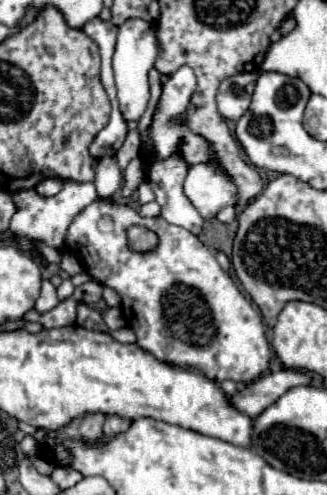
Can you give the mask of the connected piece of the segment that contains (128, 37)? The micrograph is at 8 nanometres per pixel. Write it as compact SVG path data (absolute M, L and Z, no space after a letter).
M140 18L128 20L118 28L118 42L116 52L112 58L114 68L114 80L116 80L116 92L120 102L120 112L126 122L138 122L148 106L150 100L150 88L148 88L148 72L154 66L158 56L158 42L156 42L156 28L150 22L144 22Z

